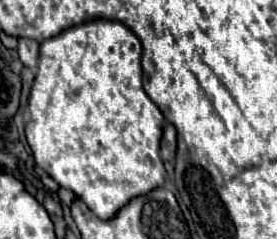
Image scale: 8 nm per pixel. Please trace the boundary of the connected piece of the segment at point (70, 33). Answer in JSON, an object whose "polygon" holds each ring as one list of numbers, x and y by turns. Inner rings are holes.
{"polygon":[[93,19,87,21,83,25,77,27,69,27,63,33,47,39,41,43,39,47,41,57,39,57,39,67,37,67,37,77,31,89,31,97,29,97,29,121,25,125,25,135,27,135,27,143,33,149,33,157,35,163,49,173,61,187,73,191,77,197,81,197,87,207,101,219,109,219,115,211,119,211,119,207,123,207,123,203,127,203,129,199,133,199,135,195,145,195,147,191,161,187,165,181,165,167,163,161,159,157,159,141,163,135,163,123,165,117,159,111,159,107,147,97,147,93,143,91,143,81,141,81,141,41,139,37,121,21,109,21,109,19]]}

